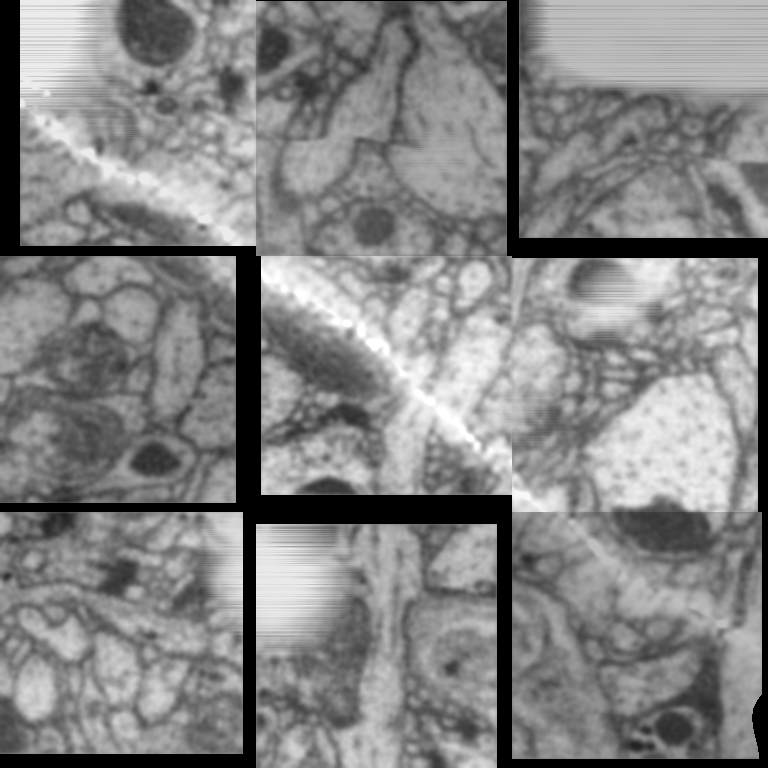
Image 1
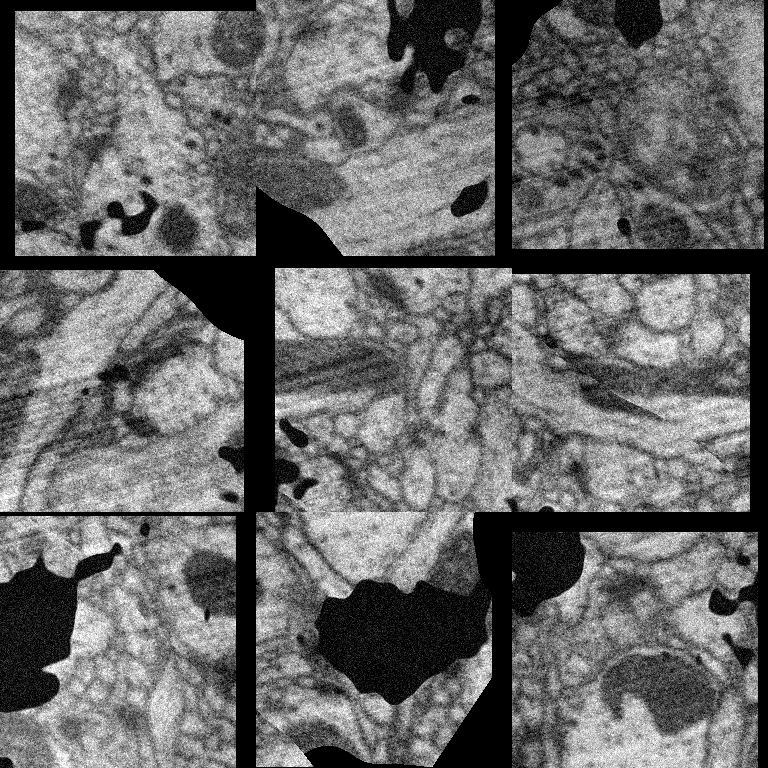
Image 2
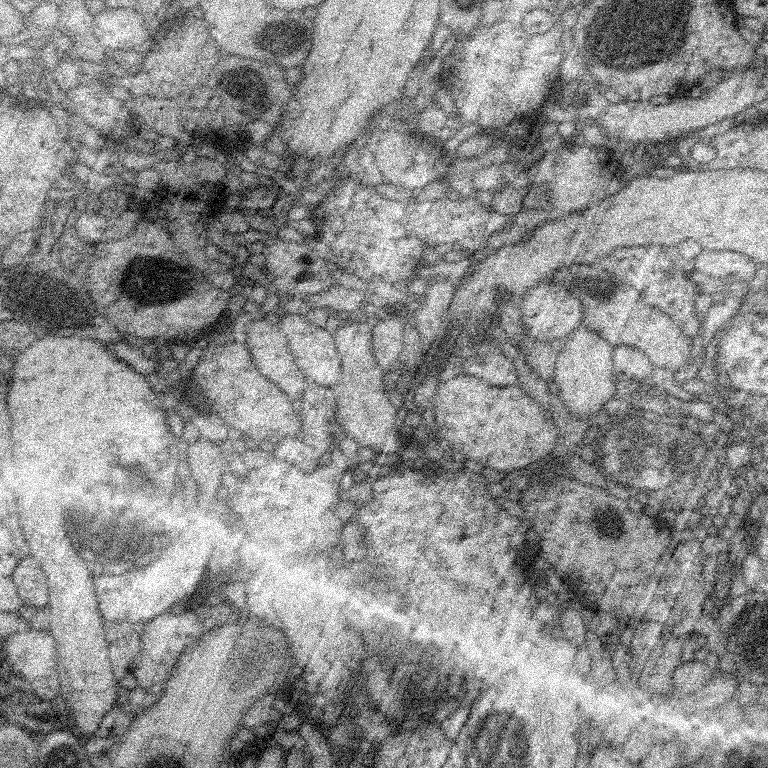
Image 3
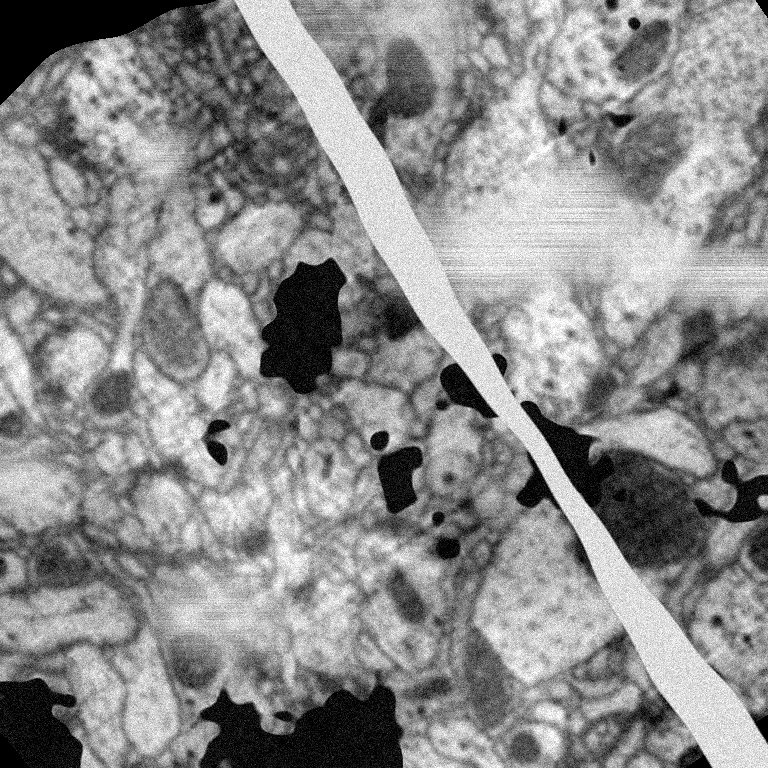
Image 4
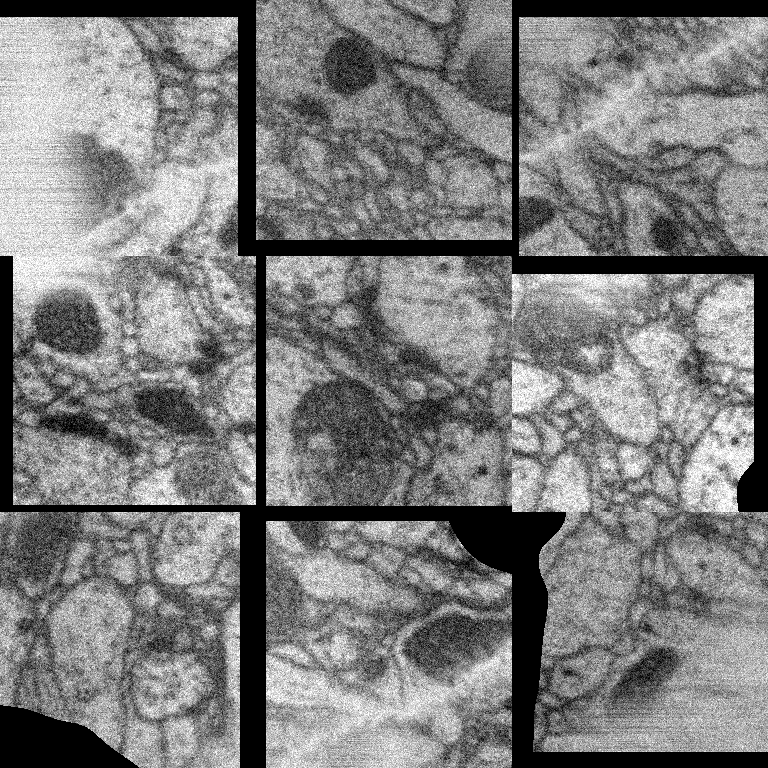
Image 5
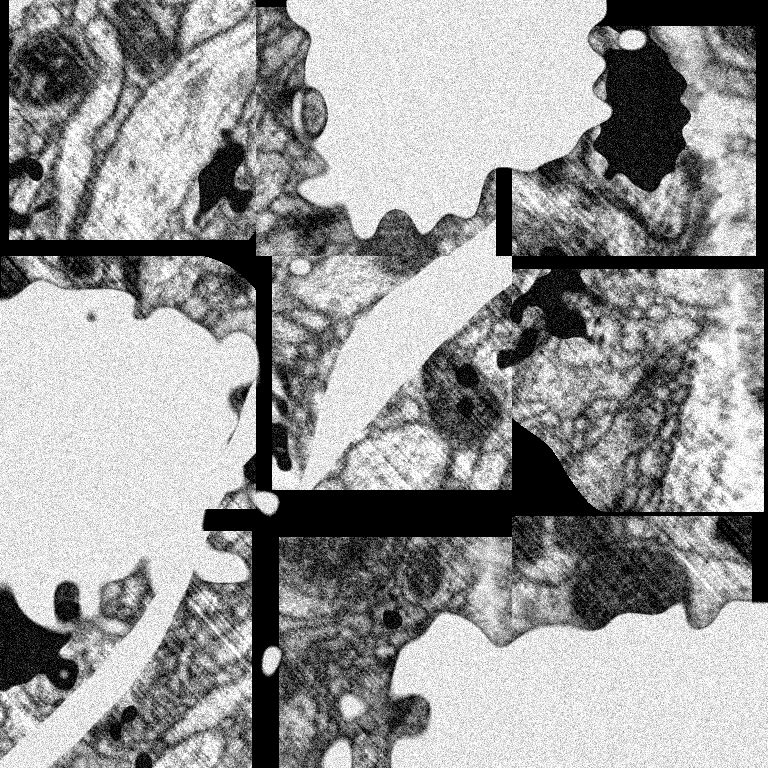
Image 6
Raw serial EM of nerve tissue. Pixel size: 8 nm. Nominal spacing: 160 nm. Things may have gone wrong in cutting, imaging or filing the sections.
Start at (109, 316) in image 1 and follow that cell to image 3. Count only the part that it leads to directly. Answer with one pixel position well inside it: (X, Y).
(584, 369)

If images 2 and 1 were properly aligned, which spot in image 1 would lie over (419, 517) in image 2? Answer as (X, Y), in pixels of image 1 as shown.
(722, 450)

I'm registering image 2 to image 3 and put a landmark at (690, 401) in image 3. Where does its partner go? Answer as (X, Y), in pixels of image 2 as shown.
(622, 169)

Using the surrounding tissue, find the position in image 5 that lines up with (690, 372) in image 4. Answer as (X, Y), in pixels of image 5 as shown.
(141, 569)

